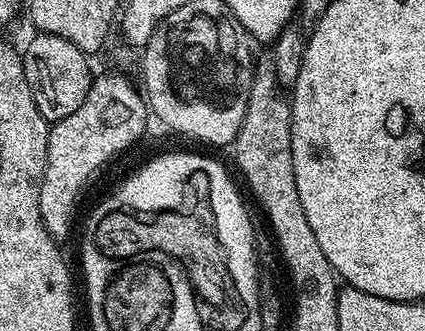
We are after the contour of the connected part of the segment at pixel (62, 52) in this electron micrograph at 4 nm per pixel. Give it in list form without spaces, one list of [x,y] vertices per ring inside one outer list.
[[[36,33],[33,36],[28,48],[22,51],[24,72],[38,113],[42,113],[44,120],[51,125],[62,121],[62,117],[70,117],[70,113],[86,101],[86,93],[90,93],[92,88],[94,70],[88,64],[89,56],[78,49],[78,45],[70,45],[70,41],[53,35]]]

